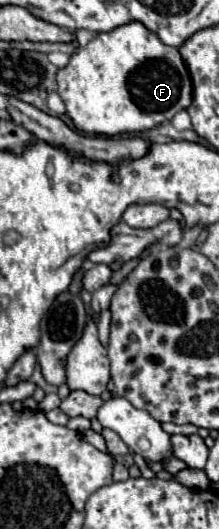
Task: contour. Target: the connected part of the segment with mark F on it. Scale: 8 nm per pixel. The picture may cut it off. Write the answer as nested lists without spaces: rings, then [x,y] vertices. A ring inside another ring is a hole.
[[[141,22],[117,26],[109,32],[99,32],[87,46],[75,50],[69,64],[57,72],[57,92],[67,106],[67,114],[75,128],[85,134],[115,136],[121,132],[141,132],[171,120],[179,110],[191,104],[191,76],[177,48],[169,48],[157,34],[149,32]]]

